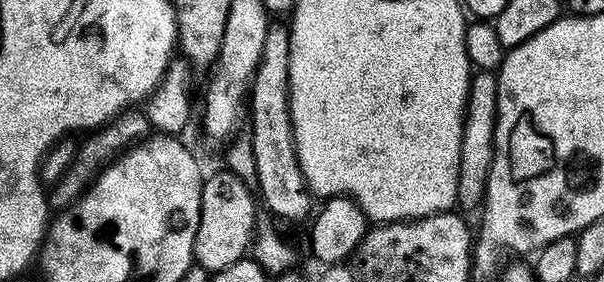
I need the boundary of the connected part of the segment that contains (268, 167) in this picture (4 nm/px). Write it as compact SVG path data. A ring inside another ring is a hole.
M269 23L266 30L266 42L262 46L262 58L256 65L256 71L250 80L250 96L256 99L256 104L247 105L246 112L252 115L252 157L256 167L254 183L260 187L258 191L259 199L276 216L281 216L284 220L304 220L309 219L313 211L312 203L314 197L308 190L308 184L304 181L304 175L300 169L300 163L296 158L296 147L292 138L292 123L288 110L288 59L290 58L290 46L288 45L289 27L287 25Z

